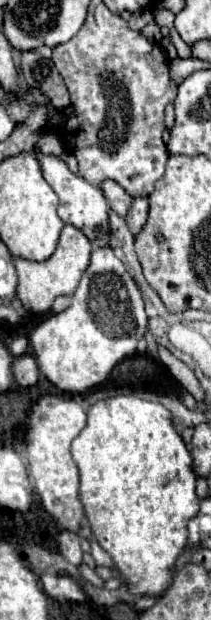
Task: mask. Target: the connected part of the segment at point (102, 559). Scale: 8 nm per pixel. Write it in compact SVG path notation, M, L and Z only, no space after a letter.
M92 543L92 557L96 559L98 565L104 565L104 567L110 567L114 569L114 563L112 563L112 557L98 545L98 543Z

